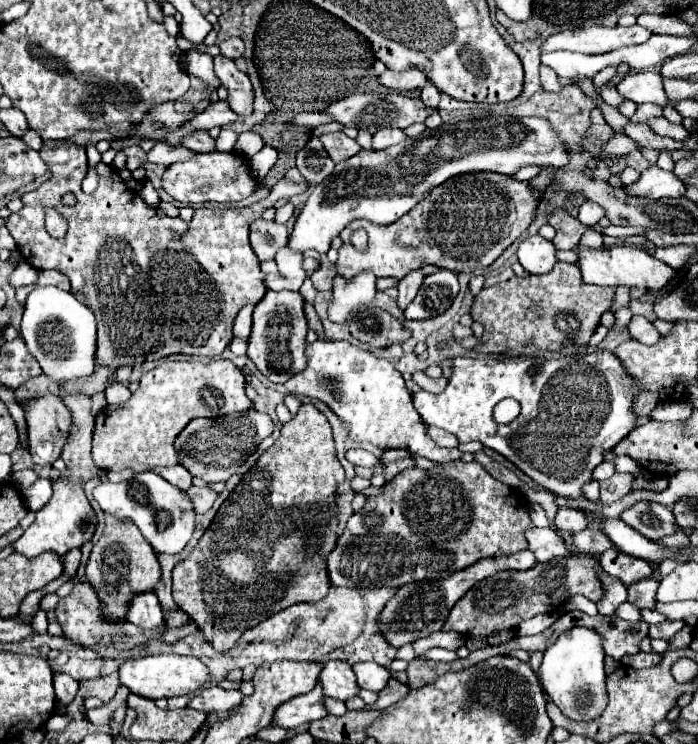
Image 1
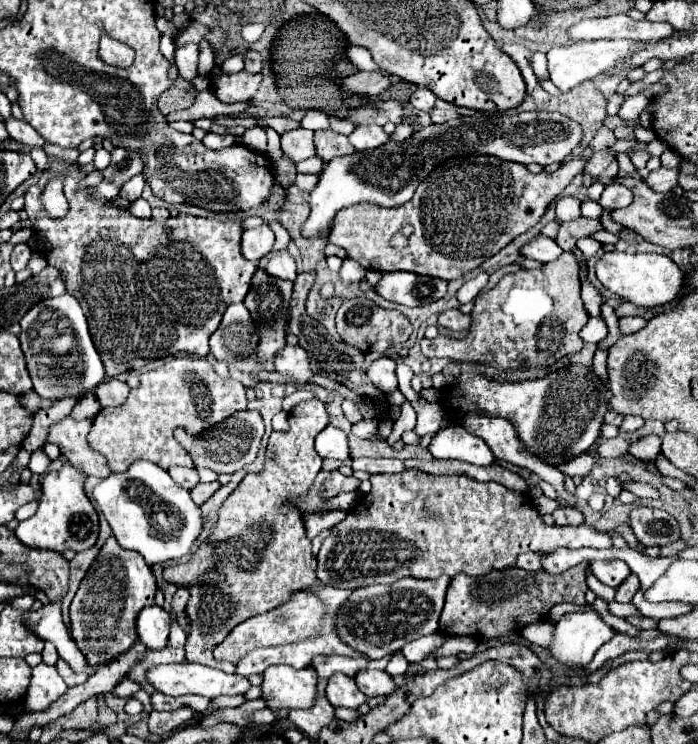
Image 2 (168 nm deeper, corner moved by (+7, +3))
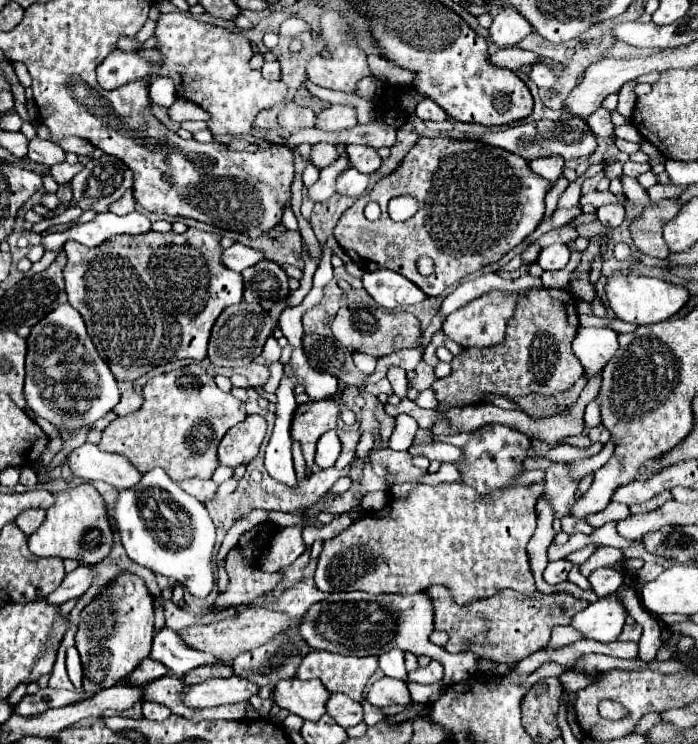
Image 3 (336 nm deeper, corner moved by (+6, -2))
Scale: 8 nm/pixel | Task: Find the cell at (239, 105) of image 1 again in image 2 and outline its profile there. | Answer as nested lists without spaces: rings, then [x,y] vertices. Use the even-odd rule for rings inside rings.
[[[233,55],[233,57],[225,59],[221,63],[221,71],[223,73],[239,73],[239,71],[243,71],[243,57],[241,55]]]

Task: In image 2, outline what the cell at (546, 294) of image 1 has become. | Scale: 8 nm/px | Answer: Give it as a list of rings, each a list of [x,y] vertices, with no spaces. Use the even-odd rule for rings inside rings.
[[[561,253],[551,263],[545,263],[539,269],[531,271],[515,271],[507,273],[493,289],[479,293],[473,301],[471,311],[471,329],[465,339],[449,339],[449,337],[435,337],[435,339],[421,339],[421,353],[433,355],[433,357],[449,357],[455,361],[479,361],[493,365],[493,353],[495,353],[495,365],[499,369],[517,369],[525,365],[551,365],[557,359],[577,353],[583,347],[583,341],[579,337],[579,331],[589,321],[589,315],[585,313],[583,301],[581,301],[581,283],[577,273],[577,259],[573,253]]]

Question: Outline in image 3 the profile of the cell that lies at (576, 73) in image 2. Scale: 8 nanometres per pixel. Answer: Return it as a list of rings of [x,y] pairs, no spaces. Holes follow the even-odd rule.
[[[534,64],[532,70],[528,72],[528,76],[538,88],[552,88],[556,82],[556,74],[546,64]]]

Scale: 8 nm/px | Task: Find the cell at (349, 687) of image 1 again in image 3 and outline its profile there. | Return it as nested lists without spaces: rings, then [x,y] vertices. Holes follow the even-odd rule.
[[[332,694],[326,704],[326,710],[342,728],[350,728],[362,722],[362,706],[350,700],[346,694]]]

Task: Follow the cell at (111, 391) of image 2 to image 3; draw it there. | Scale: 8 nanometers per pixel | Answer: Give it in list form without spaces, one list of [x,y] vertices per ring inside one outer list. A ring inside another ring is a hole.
[[[126,390],[122,392],[122,398],[118,402],[118,406],[114,408],[114,412],[118,416],[126,416],[126,414],[132,414],[136,410],[142,408],[142,402],[144,402],[144,396],[140,392],[134,392],[134,390]]]

